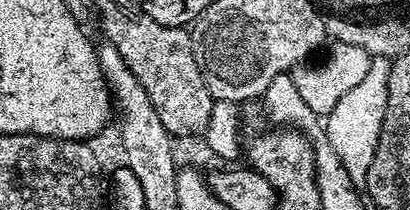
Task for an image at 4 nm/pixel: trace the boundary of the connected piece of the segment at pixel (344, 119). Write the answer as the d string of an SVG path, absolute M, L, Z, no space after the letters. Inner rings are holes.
M374 56L371 59L369 71L361 78L358 85L353 86L348 94L337 102L330 114L325 118L325 131L337 156L338 165L342 165L344 175L356 188L366 185L369 166L372 165L376 153L381 126L384 122L385 106L388 105L390 57Z

